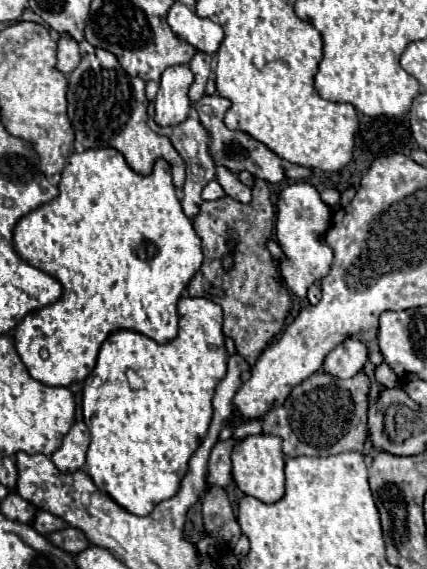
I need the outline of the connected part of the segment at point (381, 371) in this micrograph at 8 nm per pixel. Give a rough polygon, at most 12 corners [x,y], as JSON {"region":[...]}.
{"region":[[385,362],[377,366],[375,378],[385,388],[397,386],[397,376]]}

